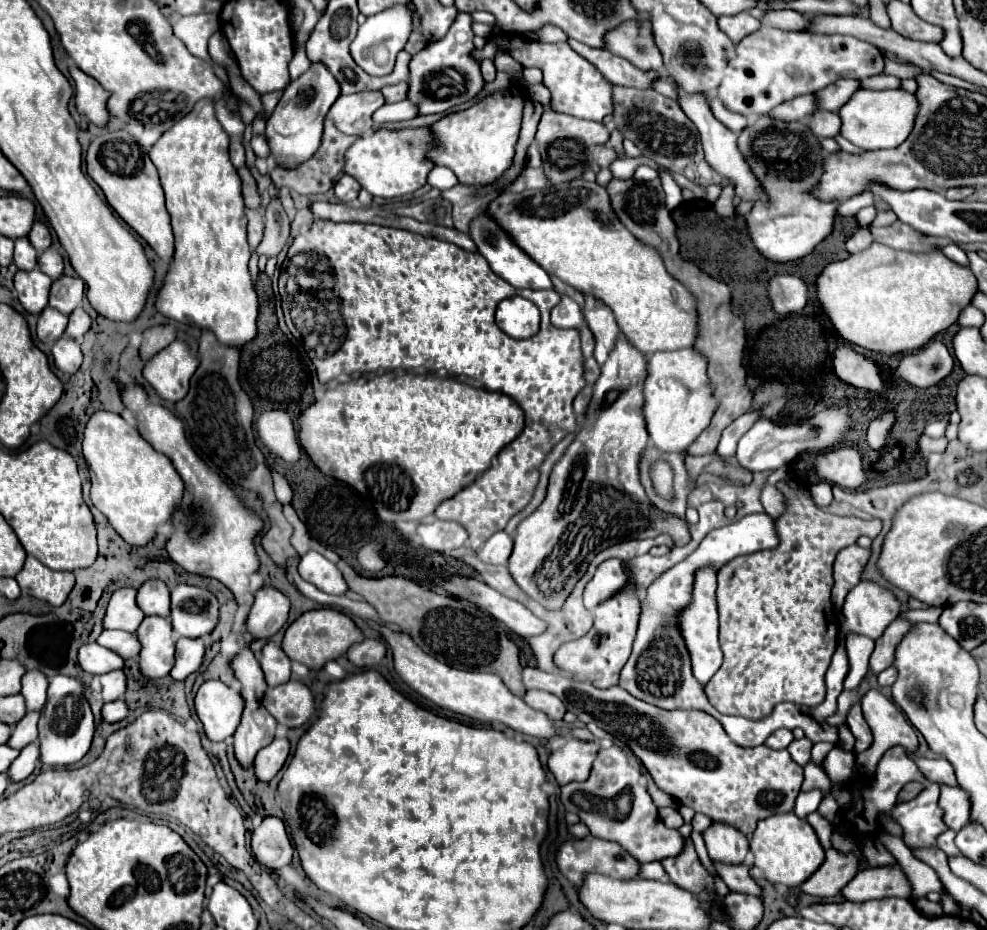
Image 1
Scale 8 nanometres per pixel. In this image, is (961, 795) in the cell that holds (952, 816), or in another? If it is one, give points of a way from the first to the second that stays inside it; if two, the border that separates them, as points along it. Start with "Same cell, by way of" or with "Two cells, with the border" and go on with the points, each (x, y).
Same cell, by way of (960, 807)

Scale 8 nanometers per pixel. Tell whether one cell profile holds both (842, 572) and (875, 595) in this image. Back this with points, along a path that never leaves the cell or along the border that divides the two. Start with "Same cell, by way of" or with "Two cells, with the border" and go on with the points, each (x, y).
Two cells, with the border (841, 612), (847, 594), (851, 591), (851, 588), (854, 588), (857, 584), (860, 584), (860, 580)

